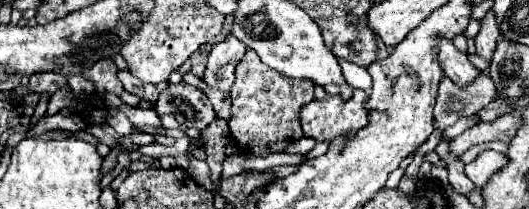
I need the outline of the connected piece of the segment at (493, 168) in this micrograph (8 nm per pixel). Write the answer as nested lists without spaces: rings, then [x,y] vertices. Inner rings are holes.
[[[483,150],[473,162],[465,164],[465,174],[475,186],[487,186],[487,180],[507,164],[507,154],[495,152],[495,150]]]

